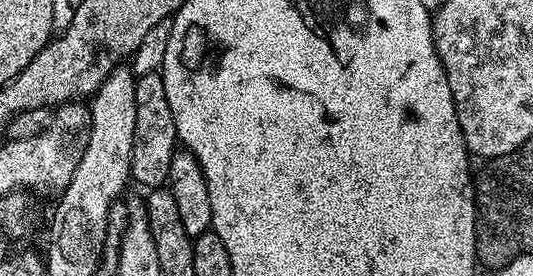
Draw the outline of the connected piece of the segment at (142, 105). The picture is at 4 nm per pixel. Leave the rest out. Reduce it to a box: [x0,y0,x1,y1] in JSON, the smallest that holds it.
[130,71,176,189]

